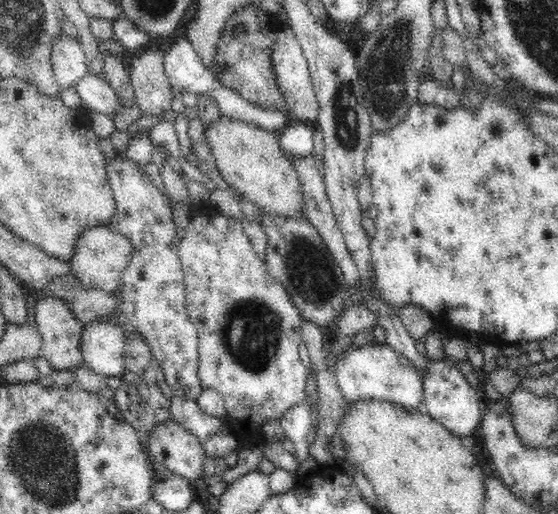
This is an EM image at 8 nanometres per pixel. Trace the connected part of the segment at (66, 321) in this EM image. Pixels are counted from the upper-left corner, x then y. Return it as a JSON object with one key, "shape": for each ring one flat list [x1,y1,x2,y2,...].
{"shape":[[55,295,39,297,34,311,35,327,39,330,43,340,42,357,47,359,54,369,68,369,73,371,84,365,82,358,82,335,85,323,75,317,74,310,63,299]]}

